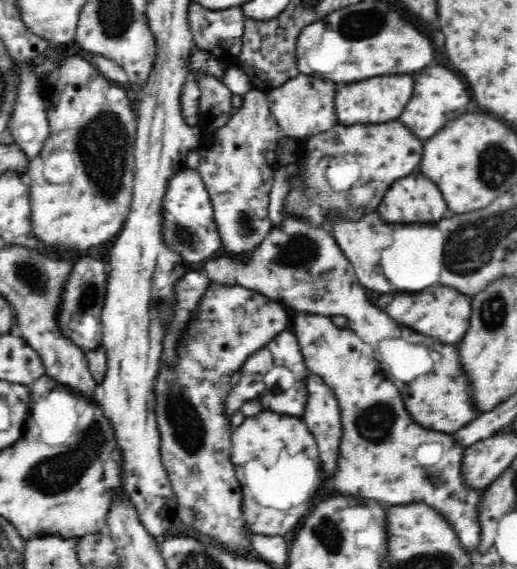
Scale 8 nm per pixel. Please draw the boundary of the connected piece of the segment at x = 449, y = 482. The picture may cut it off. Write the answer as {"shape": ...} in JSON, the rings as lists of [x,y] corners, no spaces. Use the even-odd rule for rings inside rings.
{"shape":[[[302,314],[296,317],[294,321],[294,334],[298,338],[298,343],[300,344],[300,349],[302,354],[304,354],[304,359],[308,369],[311,373],[318,375],[324,380],[324,383],[333,391],[335,398],[338,401],[341,417],[343,420],[343,443],[340,445],[340,475],[336,475],[336,489],[338,491],[348,491],[352,495],[360,495],[360,497],[370,497],[370,499],[378,499],[382,503],[392,503],[392,505],[400,505],[400,503],[412,503],[412,502],[426,502],[430,506],[436,508],[440,511],[440,514],[444,514],[448,522],[454,526],[456,534],[458,534],[459,539],[463,541],[464,547],[468,550],[476,550],[481,545],[482,539],[482,529],[484,527],[480,526],[480,501],[482,501],[482,495],[484,495],[484,489],[474,488],[474,486],[468,486],[464,475],[464,453],[466,453],[467,447],[463,443],[455,440],[455,435],[453,433],[445,433],[444,431],[434,431],[432,429],[424,429],[420,423],[416,423],[412,419],[411,413],[407,411],[407,403],[405,403],[403,395],[400,394],[399,387],[395,386],[394,379],[388,374],[385,368],[382,366],[382,362],[378,354],[375,352],[376,346],[370,343],[366,343],[360,336],[356,335],[356,332],[352,331],[350,328],[339,328],[335,324],[335,318],[326,317],[322,315],[310,315]]]}

